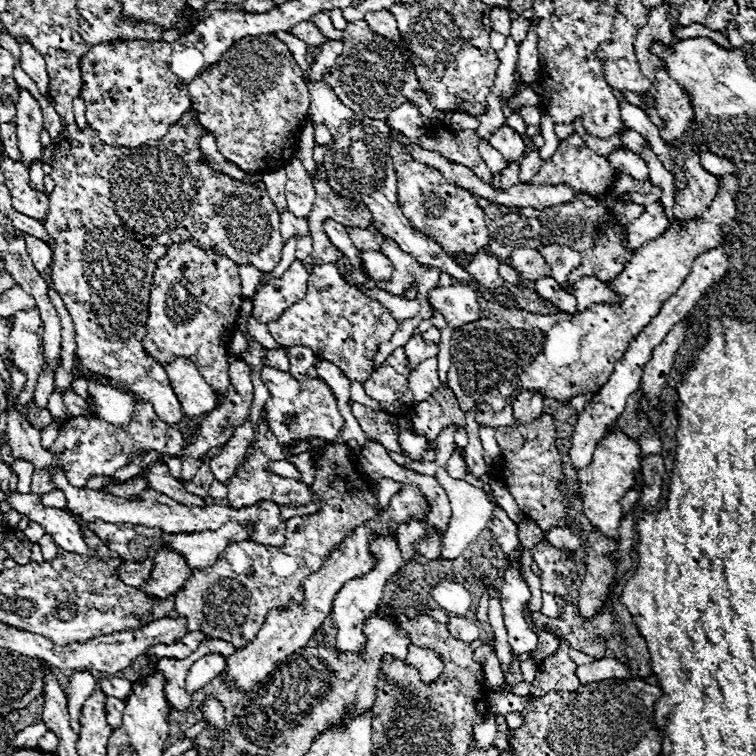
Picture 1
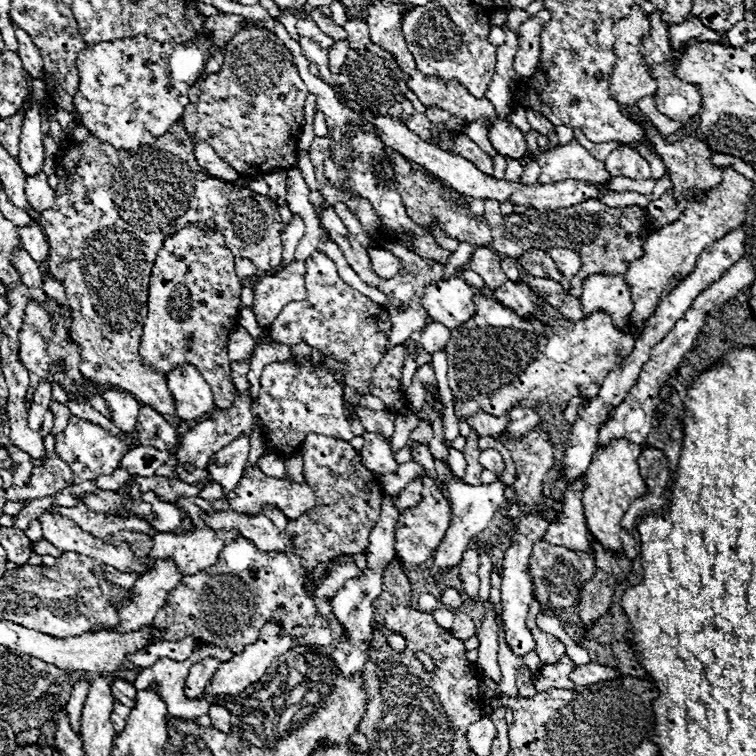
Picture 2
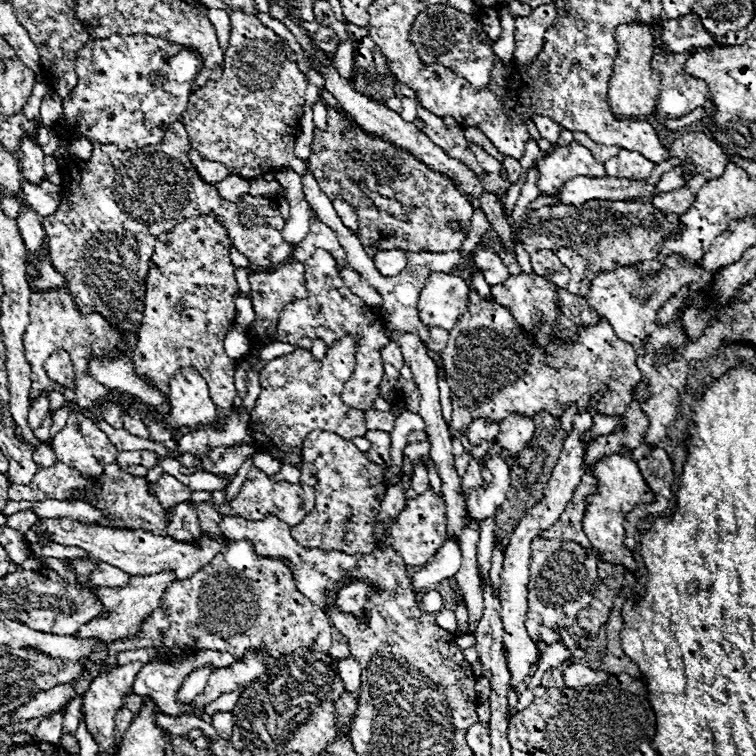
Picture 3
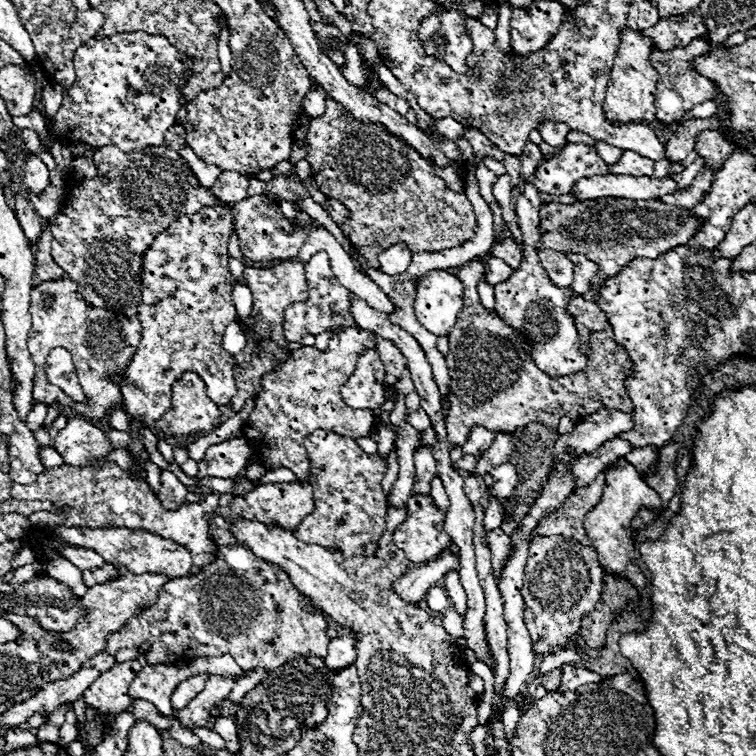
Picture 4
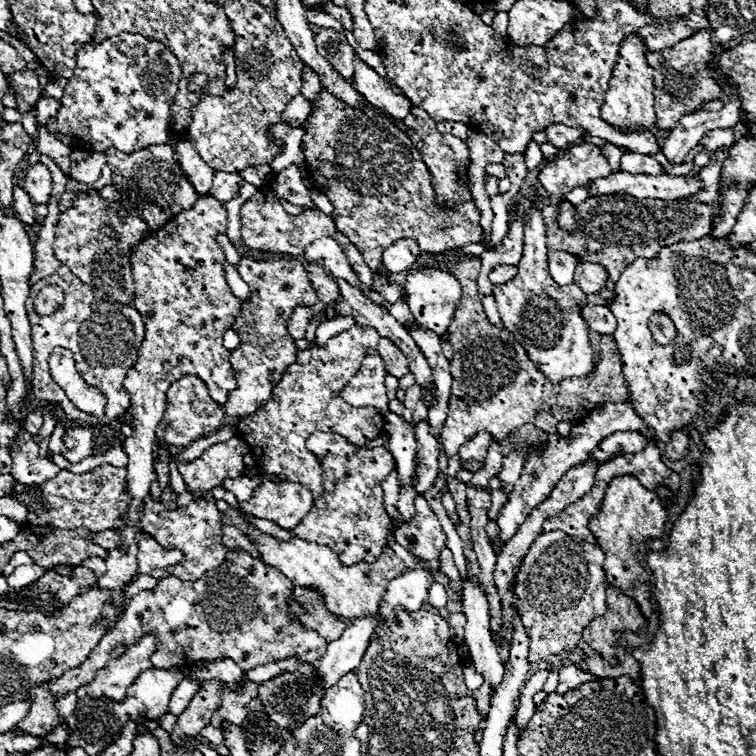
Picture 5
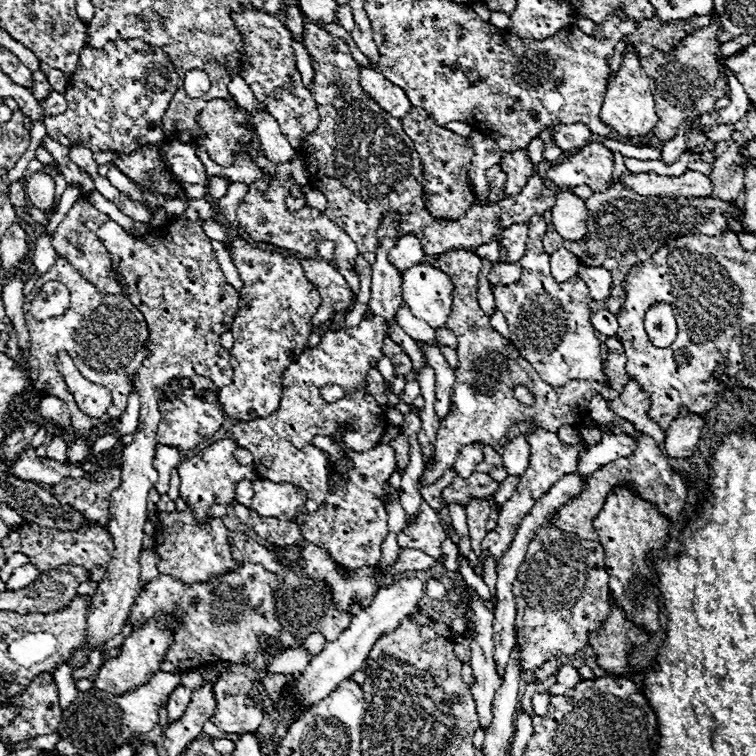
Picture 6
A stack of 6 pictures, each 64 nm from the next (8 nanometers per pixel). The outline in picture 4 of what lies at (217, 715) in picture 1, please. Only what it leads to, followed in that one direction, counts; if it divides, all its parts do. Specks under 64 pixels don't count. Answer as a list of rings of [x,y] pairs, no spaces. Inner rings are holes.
[[[218,716],[214,720],[214,732],[220,734],[226,740],[226,748],[230,752],[238,752],[240,744],[238,744],[238,736],[236,736],[236,722],[230,716]]]

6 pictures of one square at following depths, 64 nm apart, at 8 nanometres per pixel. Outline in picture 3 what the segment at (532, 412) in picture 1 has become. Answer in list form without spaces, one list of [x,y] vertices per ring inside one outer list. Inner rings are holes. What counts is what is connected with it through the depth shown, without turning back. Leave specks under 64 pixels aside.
[[[508,416],[508,420],[502,422],[500,436],[496,442],[504,446],[512,456],[524,448],[524,444],[534,436],[534,418],[528,416]]]

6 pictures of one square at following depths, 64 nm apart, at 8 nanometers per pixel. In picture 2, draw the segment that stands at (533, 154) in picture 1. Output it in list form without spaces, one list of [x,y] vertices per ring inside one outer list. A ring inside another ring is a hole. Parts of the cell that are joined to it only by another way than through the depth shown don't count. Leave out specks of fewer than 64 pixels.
[[[536,156],[526,158],[524,160],[524,172],[522,172],[520,182],[522,184],[534,184],[534,182],[538,182],[538,174],[540,174],[540,166],[538,166]]]

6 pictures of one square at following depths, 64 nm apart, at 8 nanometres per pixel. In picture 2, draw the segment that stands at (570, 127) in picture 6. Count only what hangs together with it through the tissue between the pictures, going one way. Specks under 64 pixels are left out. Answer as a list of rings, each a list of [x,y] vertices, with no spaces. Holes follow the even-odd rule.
[[[526,110],[526,120],[528,120],[528,124],[530,124],[536,132],[540,132],[540,134],[548,134],[548,130],[554,128],[540,112],[534,112],[534,110]]]

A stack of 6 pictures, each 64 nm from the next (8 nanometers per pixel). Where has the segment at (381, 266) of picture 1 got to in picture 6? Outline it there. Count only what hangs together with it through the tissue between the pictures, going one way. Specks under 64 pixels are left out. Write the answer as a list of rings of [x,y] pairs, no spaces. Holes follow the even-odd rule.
[[[412,234],[402,236],[396,246],[388,252],[388,260],[390,264],[394,264],[400,272],[404,272],[404,268],[410,268],[412,264],[422,262],[424,258],[424,250],[420,246],[420,240]]]

